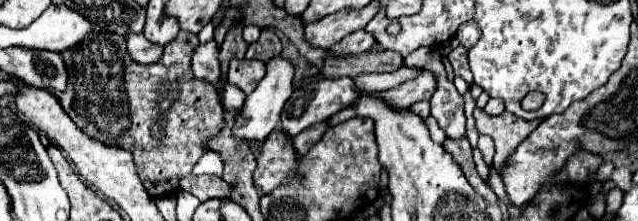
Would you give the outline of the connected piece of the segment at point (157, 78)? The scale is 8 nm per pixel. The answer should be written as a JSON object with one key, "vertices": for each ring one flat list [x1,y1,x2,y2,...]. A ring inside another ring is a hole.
{"vertices":[[92,29,86,39,76,45,72,51,64,51,62,57,68,63,68,87,64,93,52,91,58,95,64,111,70,115,70,119,92,139,98,139,104,145,116,145,134,155,134,163,138,169,138,175,148,191,150,197,166,197,166,195,178,195,180,191,180,179,192,173,198,159,208,151,206,143,214,139,224,129,224,109,220,105,218,93,212,85,194,79,192,73,192,49,198,45,198,37,180,31,178,37,166,45,162,61,140,65,134,63,124,47,124,37,100,29]]}

